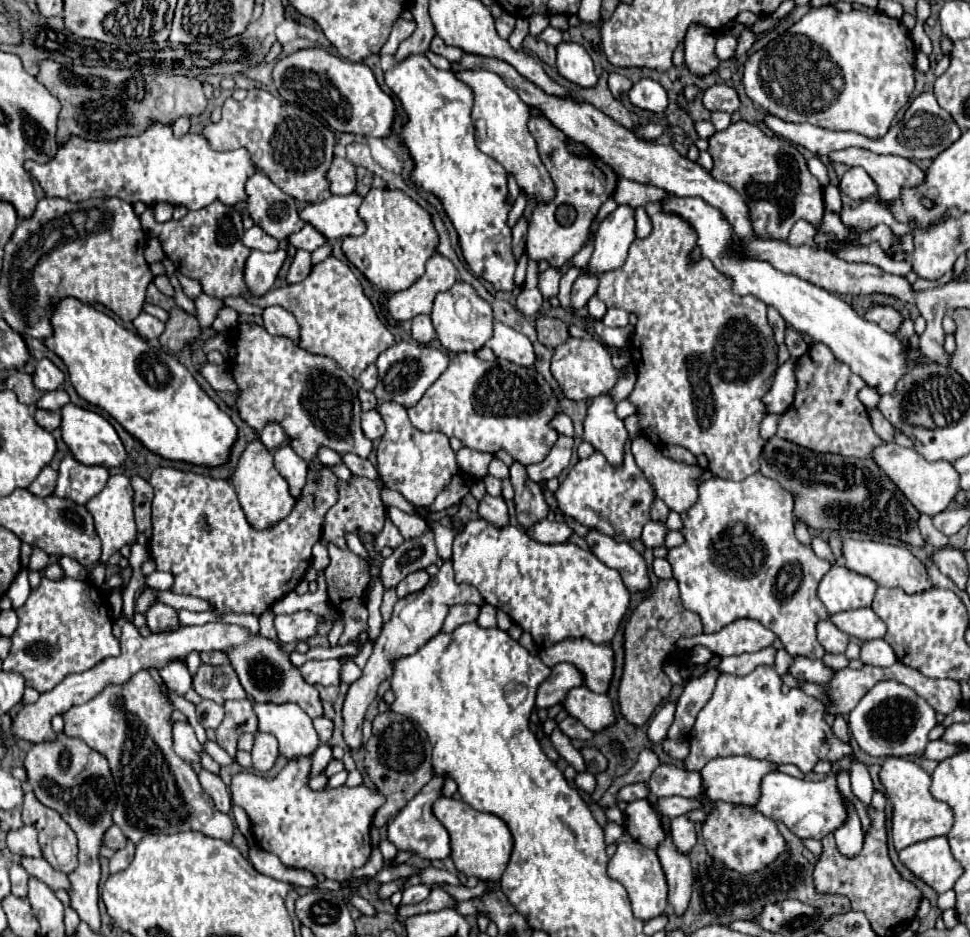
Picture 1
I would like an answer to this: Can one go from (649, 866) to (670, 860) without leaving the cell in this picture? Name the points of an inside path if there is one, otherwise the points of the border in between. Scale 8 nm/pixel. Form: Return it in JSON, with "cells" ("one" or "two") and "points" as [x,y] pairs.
{"cells":"two","points":[[656,851],[657,856],[659,857],[659,862],[663,867],[663,872],[665,873],[665,878],[667,881],[667,902],[669,910]]}

